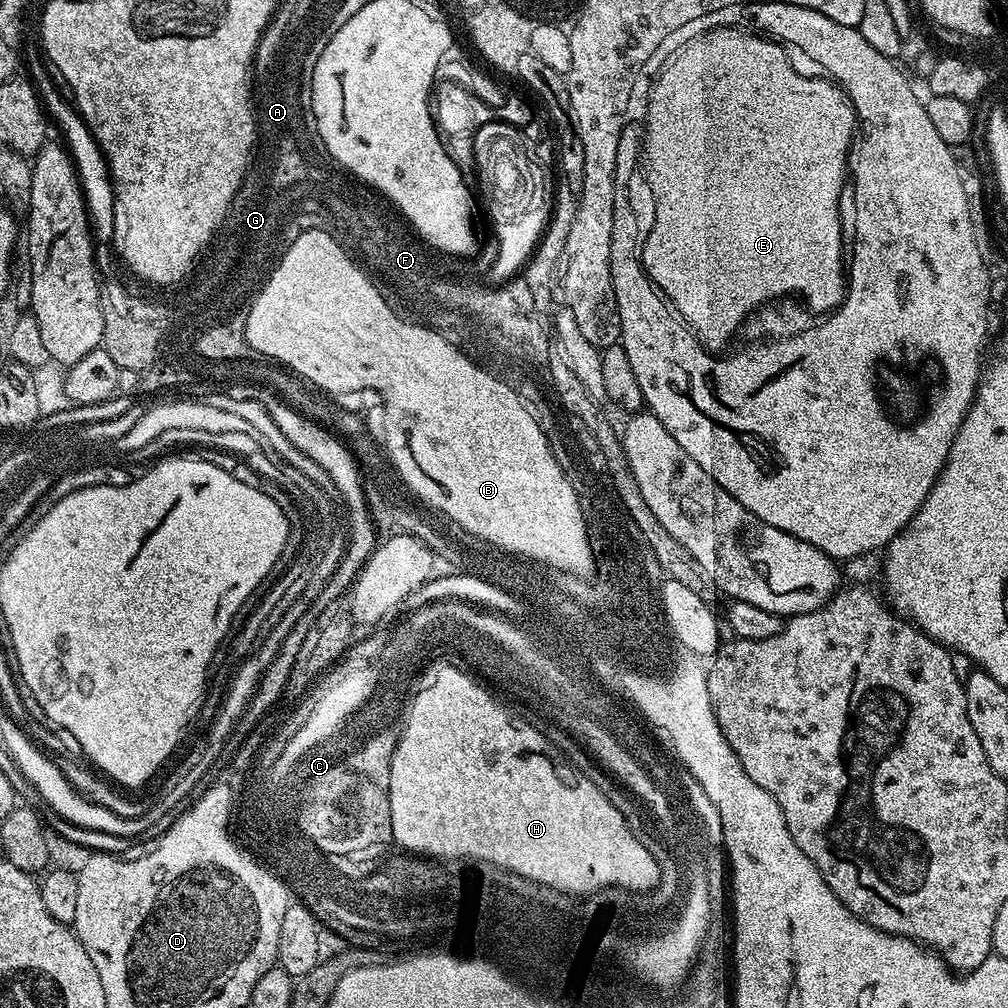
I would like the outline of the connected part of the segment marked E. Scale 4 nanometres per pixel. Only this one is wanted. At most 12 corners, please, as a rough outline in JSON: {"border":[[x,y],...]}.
{"border":[[767,36],[665,58],[648,279],[713,354],[844,303],[839,84]]}

